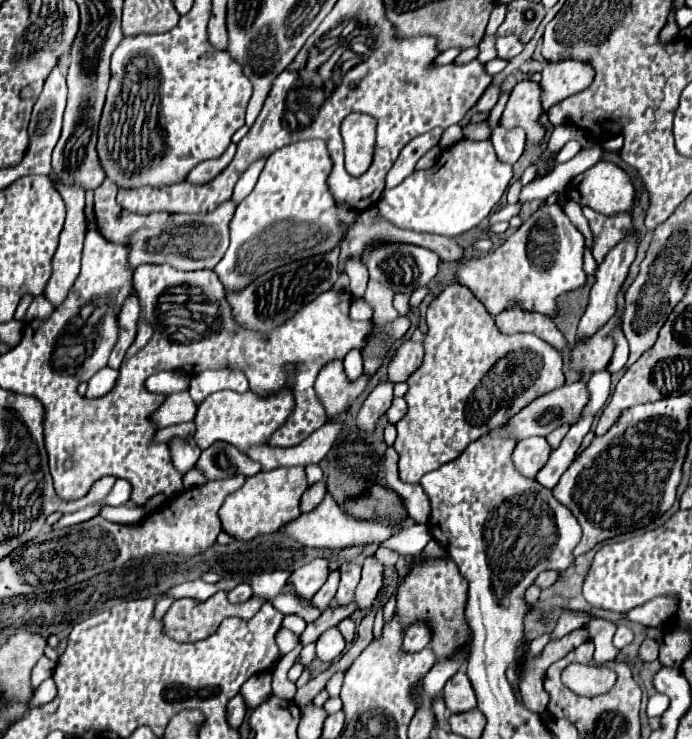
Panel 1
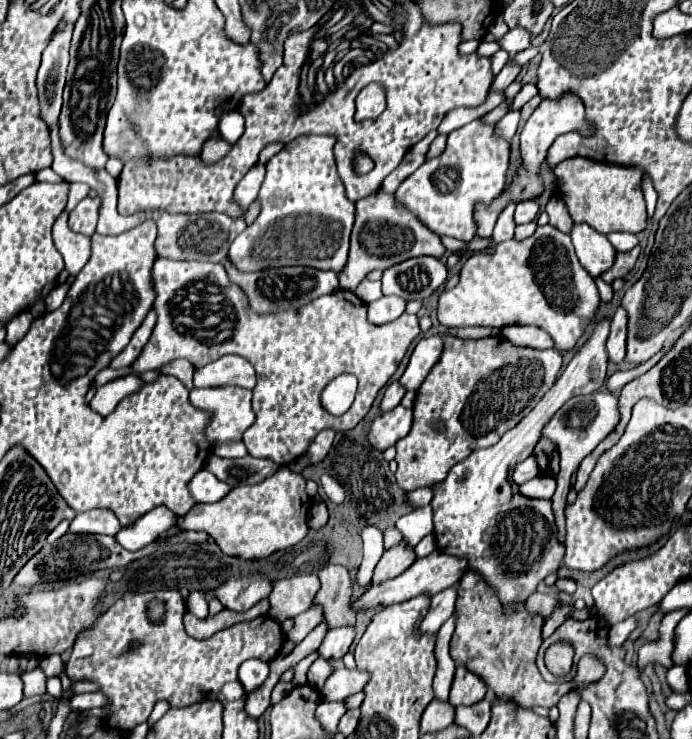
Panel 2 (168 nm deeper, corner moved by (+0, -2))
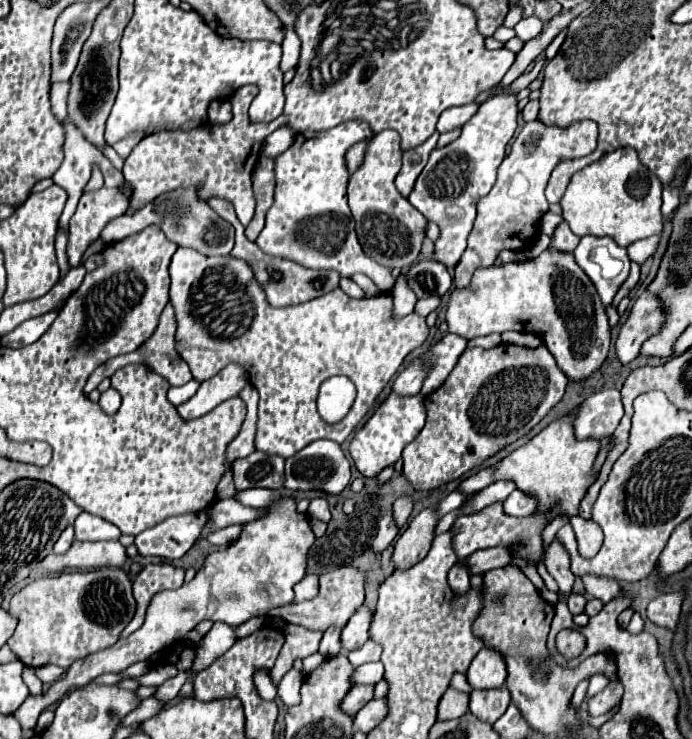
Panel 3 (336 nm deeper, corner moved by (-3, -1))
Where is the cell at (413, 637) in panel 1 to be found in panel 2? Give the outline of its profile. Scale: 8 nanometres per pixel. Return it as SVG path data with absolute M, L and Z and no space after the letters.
M446 588L440 594L434 594L430 598L430 608L424 620L420 622L418 630L420 634L436 634L440 626L454 614L454 602L456 602L456 588Z

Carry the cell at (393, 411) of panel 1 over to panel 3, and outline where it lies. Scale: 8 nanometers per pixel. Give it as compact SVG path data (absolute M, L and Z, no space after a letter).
M389 393L387 399L373 411L373 415L367 419L367 423L353 435L349 445L349 455L355 461L355 467L365 477L379 475L385 467L395 465L401 459L401 451L405 445L409 445L415 435L425 425L425 397L423 395L411 395L411 397L399 397L397 393Z

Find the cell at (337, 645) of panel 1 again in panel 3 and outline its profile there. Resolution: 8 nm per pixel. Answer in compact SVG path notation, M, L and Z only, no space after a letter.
M361 605L355 611L355 615L349 619L349 623L343 627L343 633L341 633L343 651L359 649L369 639L371 617L373 617L373 613L367 609L367 605Z

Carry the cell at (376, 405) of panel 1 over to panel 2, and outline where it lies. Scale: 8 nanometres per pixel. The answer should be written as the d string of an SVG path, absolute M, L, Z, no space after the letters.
M392 382L392 384L386 388L384 396L382 396L380 410L382 410L382 412L388 412L388 410L392 410L396 404L400 404L400 400L402 400L404 392L406 392L406 390L404 390L404 388L402 388L398 382Z

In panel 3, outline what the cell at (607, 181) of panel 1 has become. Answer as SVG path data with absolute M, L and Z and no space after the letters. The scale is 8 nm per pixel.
M621 147L573 175L563 199L563 219L579 237L613 237L619 247L661 233L661 181L641 165L635 149Z

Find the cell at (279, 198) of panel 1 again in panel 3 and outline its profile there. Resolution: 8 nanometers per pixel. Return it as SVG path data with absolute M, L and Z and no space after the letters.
M353 119L347 123L339 123L333 129L327 131L307 131L299 133L295 137L295 143L281 153L275 159L275 177L277 177L277 187L275 187L275 203L267 213L267 223L265 229L261 231L259 239L255 241L261 251L273 257L285 257L291 259L303 267L309 269L335 269L339 271L341 277L351 277L355 273L365 273L371 277L371 281L377 285L379 291L391 291L393 289L393 275L391 269L379 265L371 257L363 253L363 247L357 241L355 235L355 221L347 205L347 179L349 179L349 169L347 169L347 149L359 141L371 139L371 127L363 119Z

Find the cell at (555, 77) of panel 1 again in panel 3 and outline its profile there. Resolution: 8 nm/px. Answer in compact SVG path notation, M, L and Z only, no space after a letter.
M539 121L525 123L511 145L511 153L503 159L499 167L493 189L477 205L477 219L469 235L469 245L459 265L455 267L455 287L467 287L473 271L479 267L491 267L503 249L525 251L533 245L539 233L541 217L549 211L545 187L555 165L559 165L559 161L585 157L595 149L595 145L597 125L593 121L577 121L567 129L547 127Z

